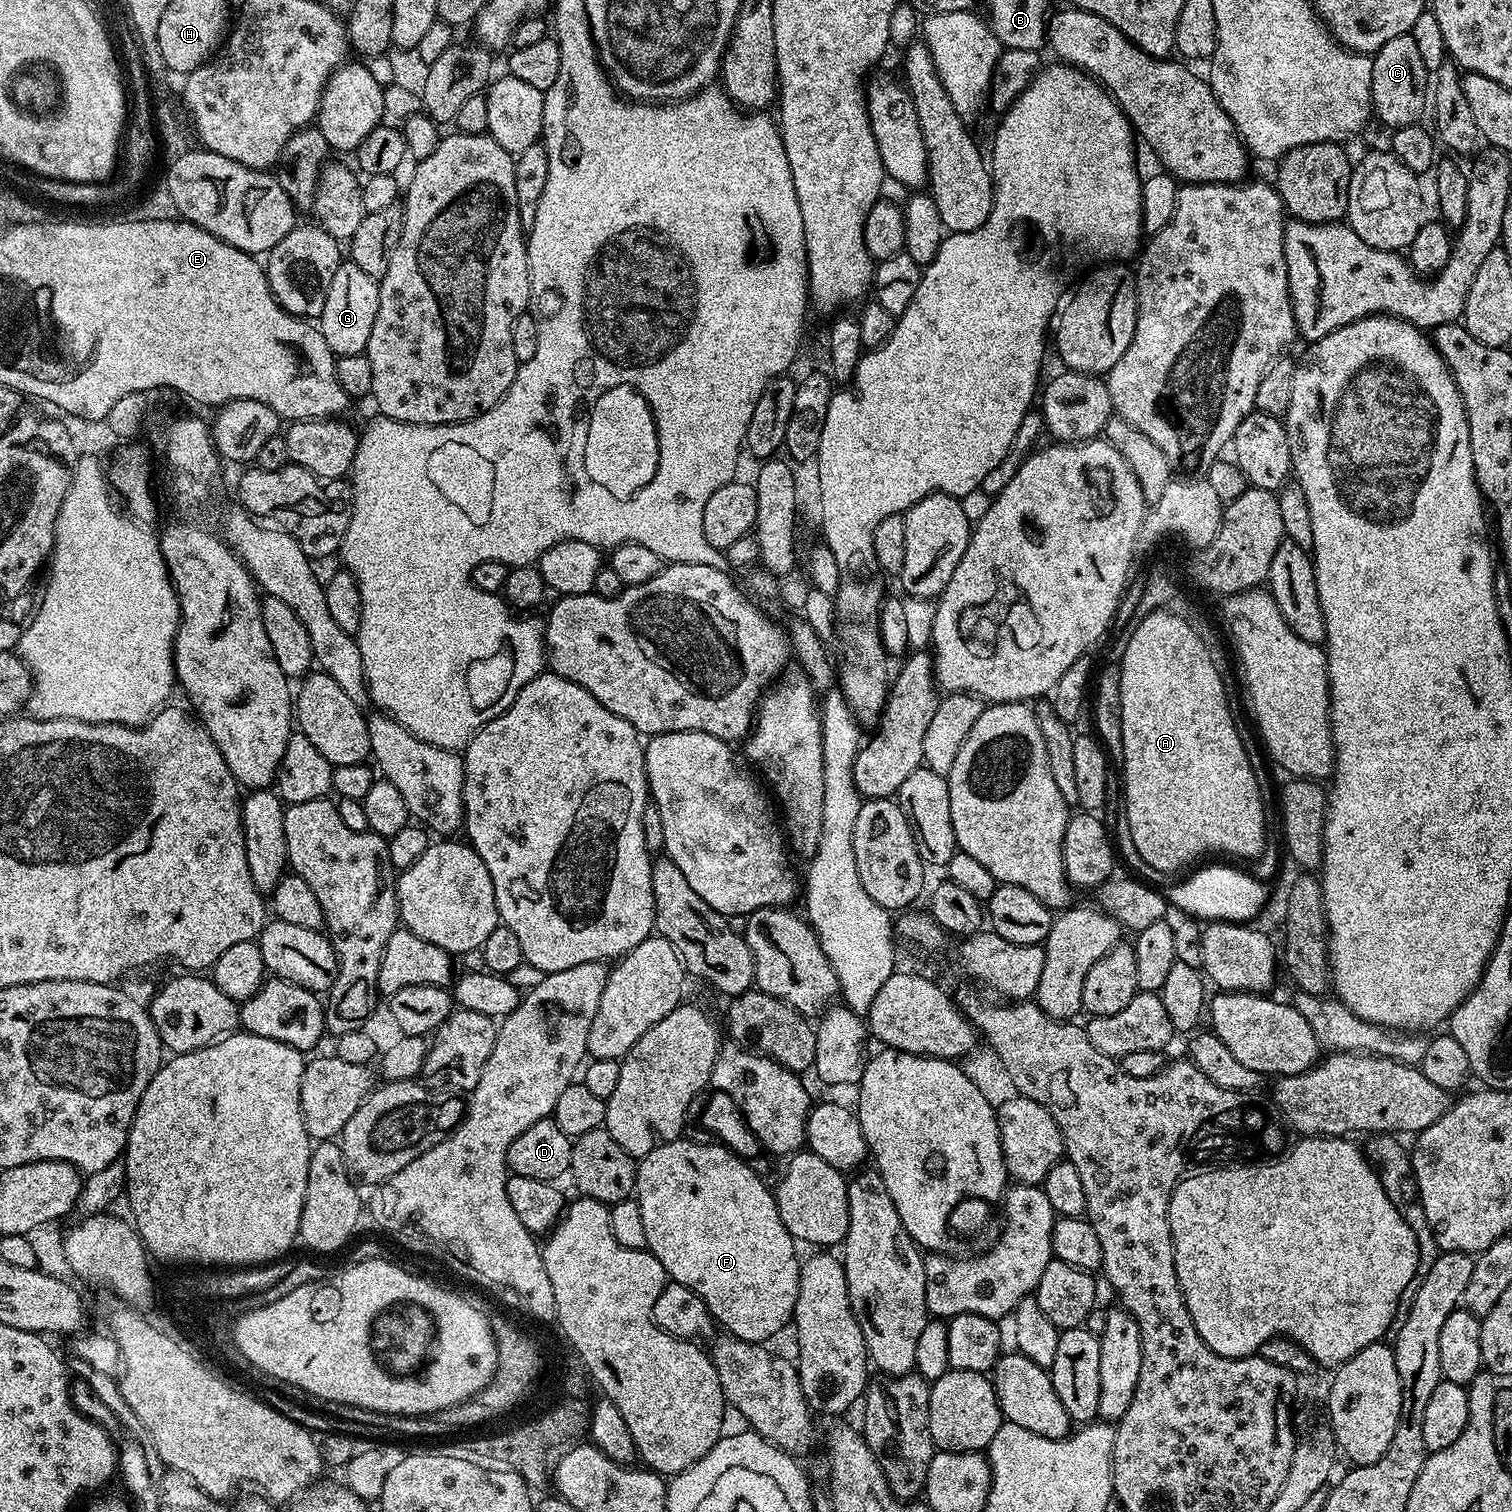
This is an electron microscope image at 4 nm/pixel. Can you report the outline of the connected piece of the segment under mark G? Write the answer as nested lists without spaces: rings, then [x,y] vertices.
[[[342,262],[334,270],[334,282],[326,294],[326,306],[318,317],[318,327],[326,346],[336,356],[364,352],[370,342],[370,330],[374,330],[374,318],[378,318],[380,282],[351,262]]]

